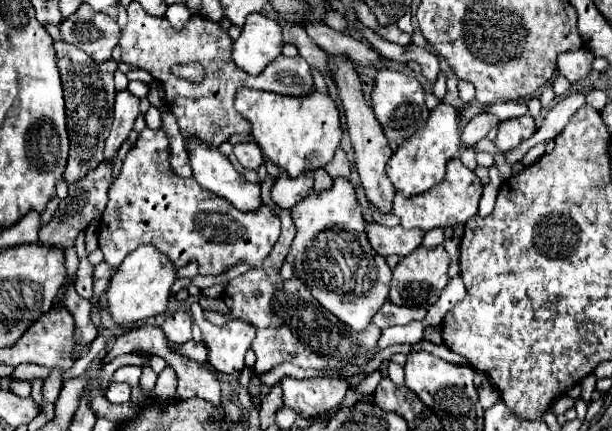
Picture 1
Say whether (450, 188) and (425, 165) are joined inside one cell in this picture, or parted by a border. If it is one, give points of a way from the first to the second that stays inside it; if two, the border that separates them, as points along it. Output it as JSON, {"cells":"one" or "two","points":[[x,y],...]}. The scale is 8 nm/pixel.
{"cells":"two","points":[[417,195],[426,193],[428,190],[431,190],[431,187],[438,186],[445,178],[446,164],[451,159],[458,158]]}

